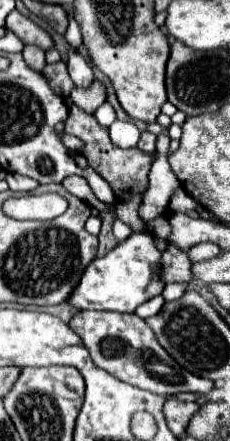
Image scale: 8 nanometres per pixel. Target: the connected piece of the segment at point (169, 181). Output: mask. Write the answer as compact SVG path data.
M159 134L157 136L157 160L151 166L149 172L149 188L143 196L143 202L139 206L139 216L143 222L153 220L155 216L165 214L171 196L175 190L179 190L179 180L169 168L167 162L167 150L169 150L169 136Z

